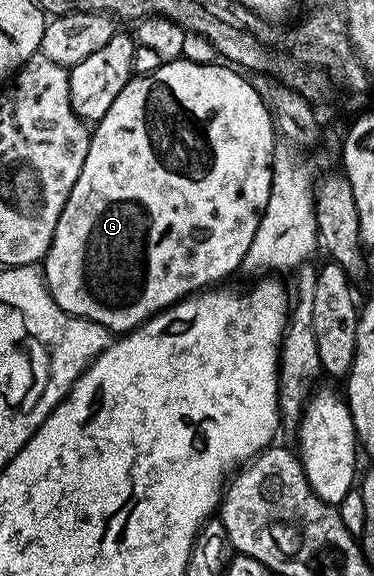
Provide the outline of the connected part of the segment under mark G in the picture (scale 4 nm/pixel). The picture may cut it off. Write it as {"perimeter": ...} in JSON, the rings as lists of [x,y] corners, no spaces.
{"perimeter":[[[179,57],[173,61],[162,61],[161,66],[155,68],[155,72],[130,78],[123,92],[115,96],[115,104],[107,108],[107,116],[103,116],[101,121],[92,127],[87,160],[83,160],[79,180],[75,180],[75,188],[71,188],[67,204],[59,216],[59,224],[55,224],[55,236],[43,259],[45,284],[49,288],[49,295],[53,297],[60,310],[72,314],[74,318],[90,318],[91,321],[106,326],[110,332],[128,332],[136,330],[148,318],[152,318],[161,310],[166,310],[168,306],[174,306],[176,302],[181,302],[200,291],[216,287],[224,283],[221,281],[228,274],[237,274],[240,271],[241,262],[251,246],[256,229],[259,228],[260,218],[267,208],[268,194],[275,179],[273,145],[278,138],[275,133],[275,118],[266,99],[264,102],[260,92],[244,77],[248,78],[229,64],[199,64]]]}

